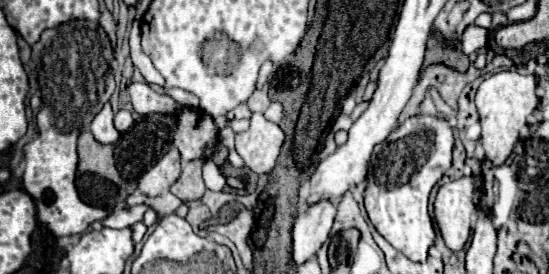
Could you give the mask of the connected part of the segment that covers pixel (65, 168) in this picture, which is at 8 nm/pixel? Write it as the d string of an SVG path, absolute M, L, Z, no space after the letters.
M74 20L46 30L32 46L32 62L38 72L42 108L36 116L40 134L36 140L24 146L26 170L22 176L24 190L34 198L38 208L38 220L48 226L50 236L82 234L94 220L104 220L110 210L86 204L76 190L76 138L84 124L84 112L94 112L106 102L104 82L110 72L114 54L106 32L98 22Z

